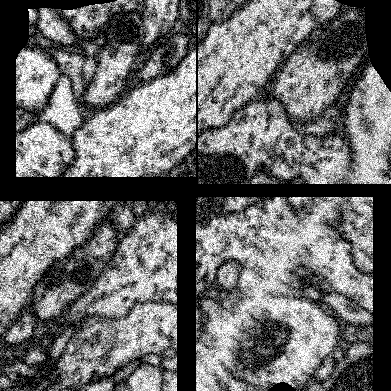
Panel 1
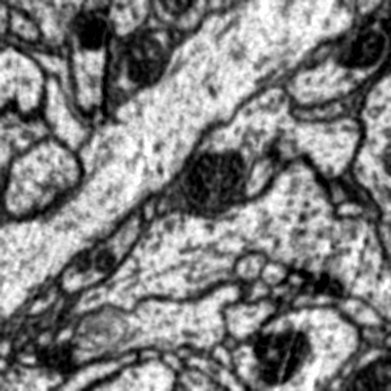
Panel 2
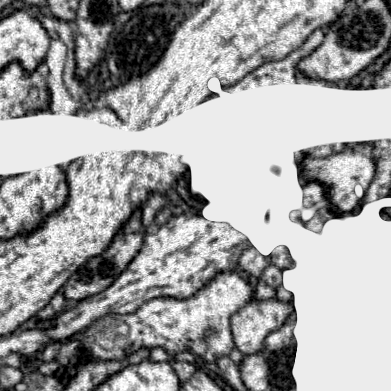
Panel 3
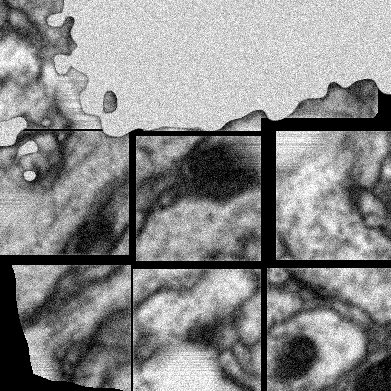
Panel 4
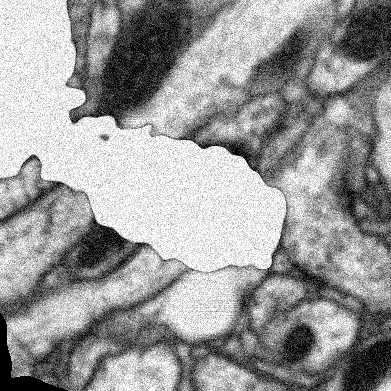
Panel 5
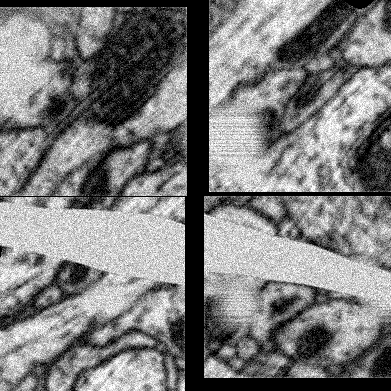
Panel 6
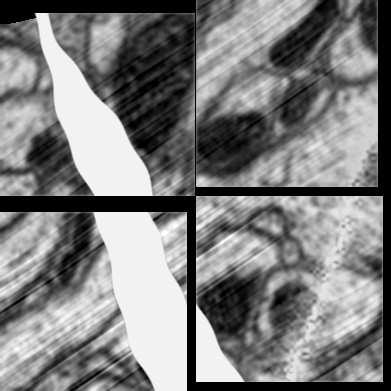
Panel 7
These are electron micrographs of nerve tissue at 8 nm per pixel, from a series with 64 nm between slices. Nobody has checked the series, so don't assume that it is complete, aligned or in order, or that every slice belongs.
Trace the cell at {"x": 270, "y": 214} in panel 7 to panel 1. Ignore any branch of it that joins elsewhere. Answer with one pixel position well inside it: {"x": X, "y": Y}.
{"x": 228, "y": 274}

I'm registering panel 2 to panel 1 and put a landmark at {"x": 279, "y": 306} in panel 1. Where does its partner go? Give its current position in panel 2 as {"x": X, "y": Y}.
{"x": 298, "y": 319}

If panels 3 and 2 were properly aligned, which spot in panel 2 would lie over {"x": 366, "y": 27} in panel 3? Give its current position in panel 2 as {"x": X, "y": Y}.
{"x": 374, "y": 43}

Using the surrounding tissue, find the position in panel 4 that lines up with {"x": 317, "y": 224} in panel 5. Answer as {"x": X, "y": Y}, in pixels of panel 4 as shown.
{"x": 324, "y": 219}

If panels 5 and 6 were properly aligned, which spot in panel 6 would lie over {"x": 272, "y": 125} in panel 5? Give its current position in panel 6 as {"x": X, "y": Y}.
{"x": 298, "y": 94}

